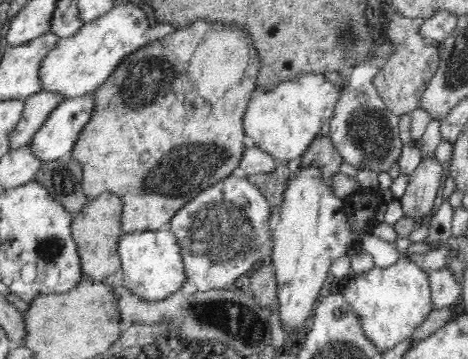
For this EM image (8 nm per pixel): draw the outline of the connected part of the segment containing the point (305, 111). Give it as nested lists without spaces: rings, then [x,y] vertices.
[[[311,72],[295,76],[253,95],[244,115],[244,132],[265,153],[279,161],[299,159],[320,135],[321,127],[336,113],[341,94],[341,86],[334,79],[327,78],[327,73]]]

